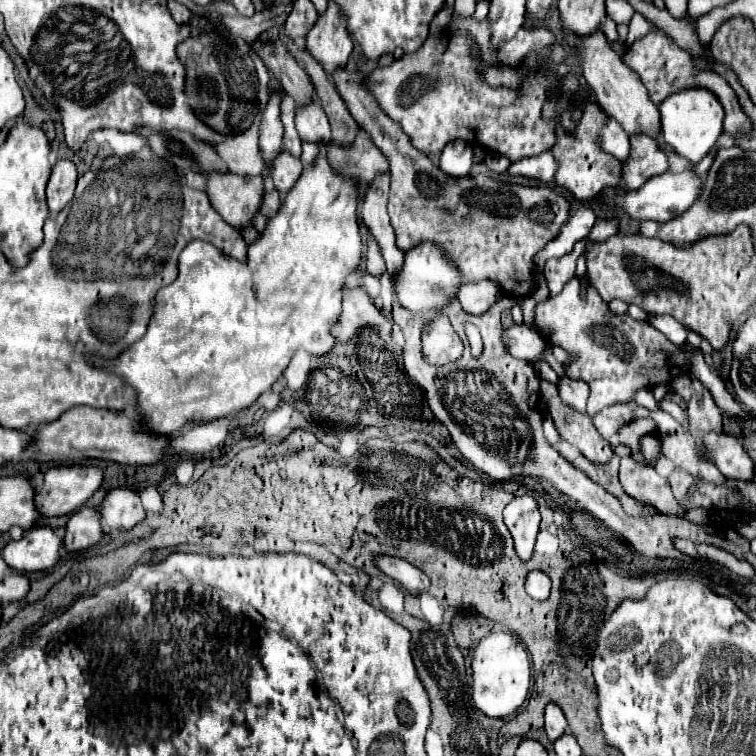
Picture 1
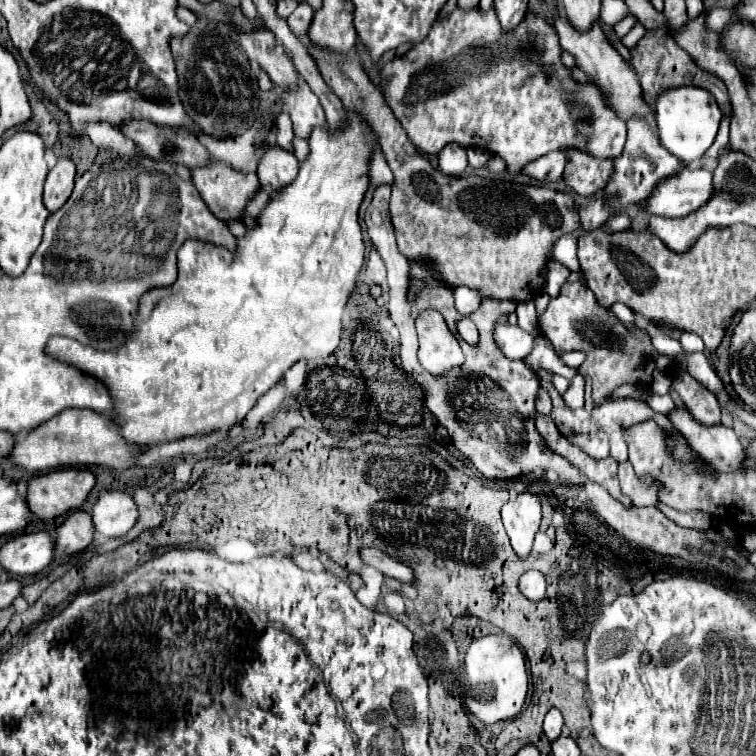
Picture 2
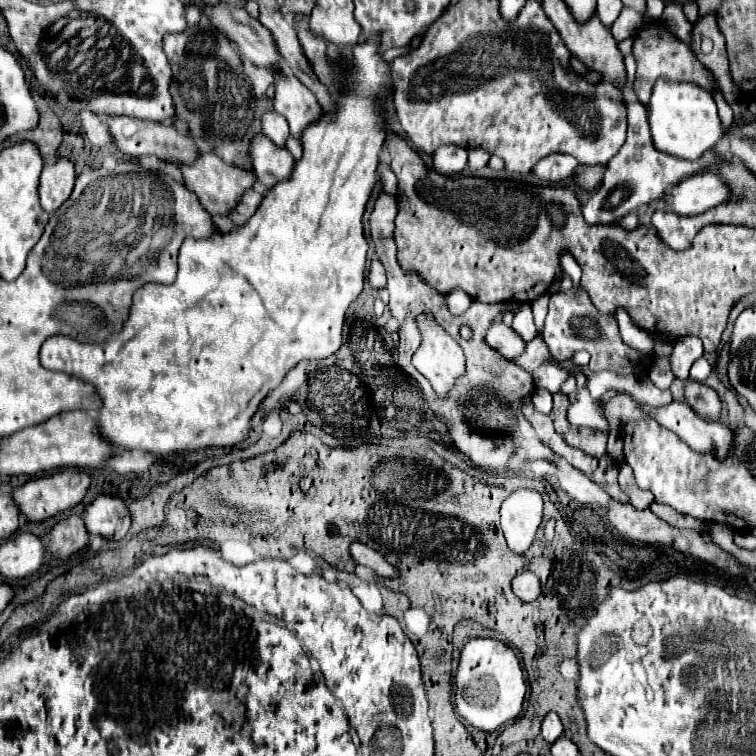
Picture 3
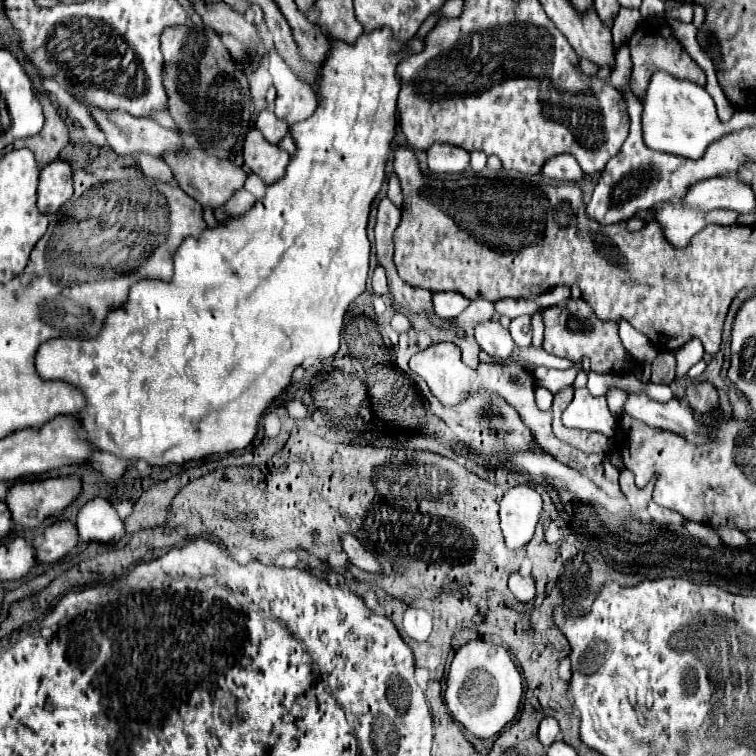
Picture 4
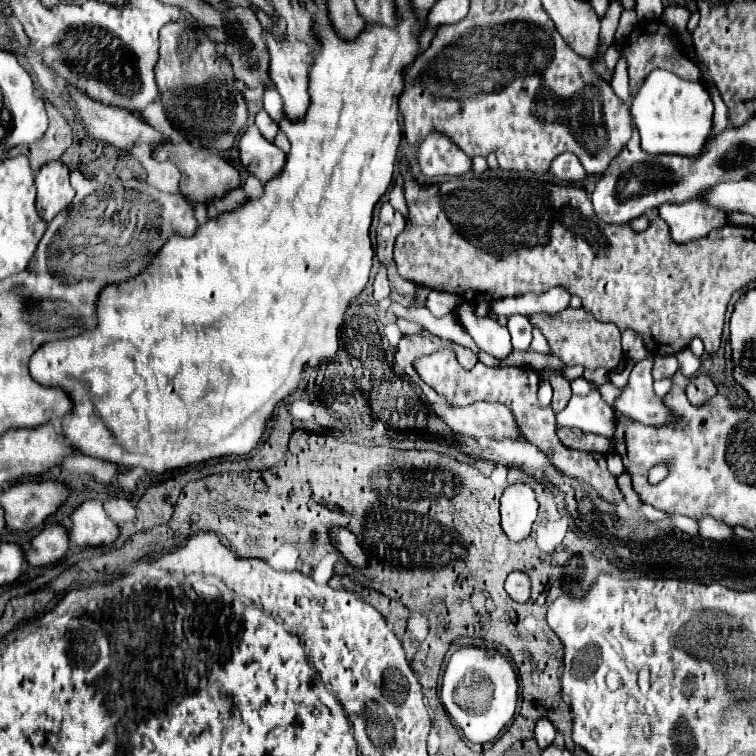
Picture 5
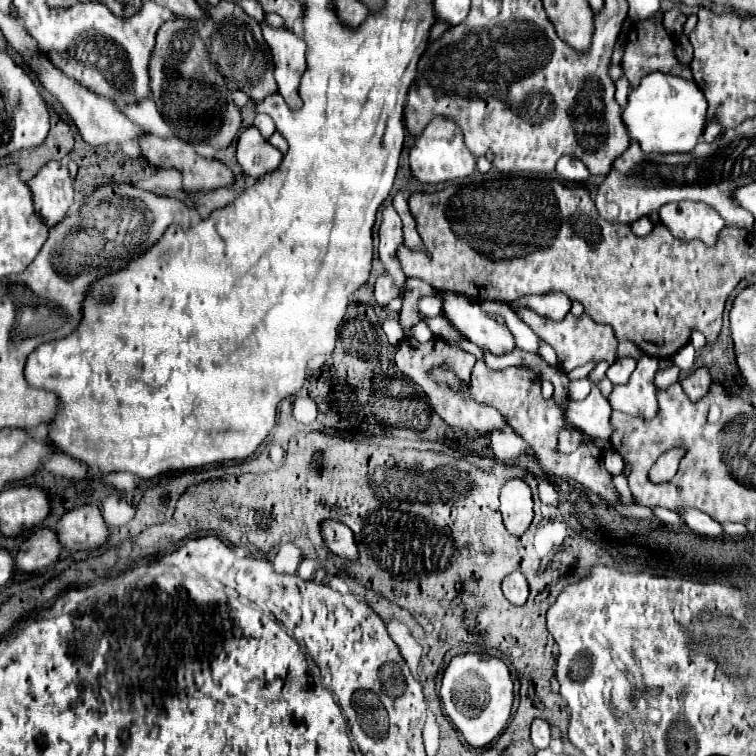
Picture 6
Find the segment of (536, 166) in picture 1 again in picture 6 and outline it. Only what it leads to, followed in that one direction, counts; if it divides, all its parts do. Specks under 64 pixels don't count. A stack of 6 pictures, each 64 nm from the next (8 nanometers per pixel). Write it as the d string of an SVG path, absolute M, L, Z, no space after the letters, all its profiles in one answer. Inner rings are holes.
M562 156L562 160L558 160L556 164L556 174L572 182L584 182L590 176L588 168L574 156Z

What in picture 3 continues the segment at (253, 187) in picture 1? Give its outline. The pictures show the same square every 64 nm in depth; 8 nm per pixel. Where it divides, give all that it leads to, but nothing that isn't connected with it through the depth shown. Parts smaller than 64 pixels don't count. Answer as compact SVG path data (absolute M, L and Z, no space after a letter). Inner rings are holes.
M200 154L200 158L192 166L184 166L184 184L198 196L202 206L212 214L212 216L228 216L234 212L236 204L248 192L254 184L256 176L252 170L244 170L238 166L226 164L222 158L216 154Z

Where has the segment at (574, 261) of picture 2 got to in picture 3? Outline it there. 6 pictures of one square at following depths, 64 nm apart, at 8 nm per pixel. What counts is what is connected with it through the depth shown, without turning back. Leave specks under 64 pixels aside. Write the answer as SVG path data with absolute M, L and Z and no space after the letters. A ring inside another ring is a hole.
M560 252L560 266L572 278L574 288L577 288L580 285L582 270L578 262L574 262L574 256L570 256L570 252Z

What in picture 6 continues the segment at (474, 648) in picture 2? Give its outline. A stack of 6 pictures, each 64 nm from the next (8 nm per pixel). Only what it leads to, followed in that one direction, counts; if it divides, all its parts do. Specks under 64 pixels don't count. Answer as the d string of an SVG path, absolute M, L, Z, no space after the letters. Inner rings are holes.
M478 652L454 656L442 676L440 702L446 718L470 746L482 748L490 744L506 728L514 704L514 682L508 664L502 658Z

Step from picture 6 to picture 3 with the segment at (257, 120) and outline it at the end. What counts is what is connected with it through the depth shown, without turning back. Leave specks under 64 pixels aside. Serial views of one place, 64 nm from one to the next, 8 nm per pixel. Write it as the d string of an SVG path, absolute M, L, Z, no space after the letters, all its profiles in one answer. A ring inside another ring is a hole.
M268 112L262 117L262 133L269 137L276 146L282 148L290 136L288 120L280 116L278 112Z

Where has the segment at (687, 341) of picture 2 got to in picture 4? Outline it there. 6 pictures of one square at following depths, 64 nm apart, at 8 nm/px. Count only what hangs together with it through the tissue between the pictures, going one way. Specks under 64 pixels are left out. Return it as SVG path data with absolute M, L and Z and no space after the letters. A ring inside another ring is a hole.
M698 338L688 340L684 346L680 346L676 352L672 352L676 358L676 376L686 376L688 370L702 360L704 356L704 348L702 342Z

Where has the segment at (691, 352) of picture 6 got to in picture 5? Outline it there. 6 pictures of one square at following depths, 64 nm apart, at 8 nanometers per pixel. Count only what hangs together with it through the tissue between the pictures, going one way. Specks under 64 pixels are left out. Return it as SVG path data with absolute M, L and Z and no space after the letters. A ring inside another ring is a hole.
M686 348L683 351L683 358L680 358L679 369L685 376L694 375L701 366L701 360L696 358L690 351Z

